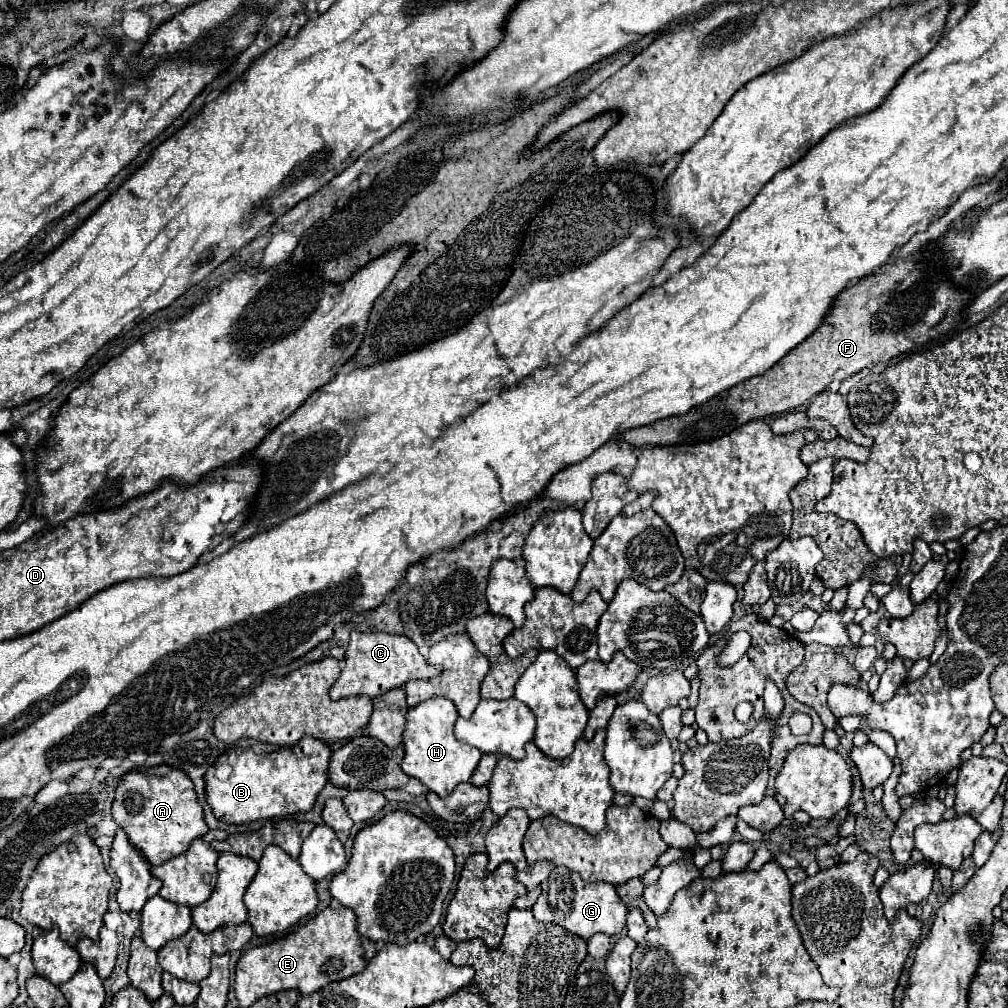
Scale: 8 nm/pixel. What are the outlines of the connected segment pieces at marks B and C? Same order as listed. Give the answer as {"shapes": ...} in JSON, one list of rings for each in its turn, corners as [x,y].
{"shapes":[[[[304,737],[294,747],[240,739],[208,767],[204,775],[206,801],[220,821],[236,825],[306,813],[328,783],[330,757],[328,745],[314,737]]],[[[350,633],[350,643],[344,655],[344,669],[338,681],[330,689],[330,697],[334,701],[350,697],[350,695],[368,695],[378,697],[390,689],[402,687],[410,679],[430,679],[436,677],[440,671],[438,667],[430,665],[420,653],[418,647],[406,639],[404,635],[392,633]]]]}

